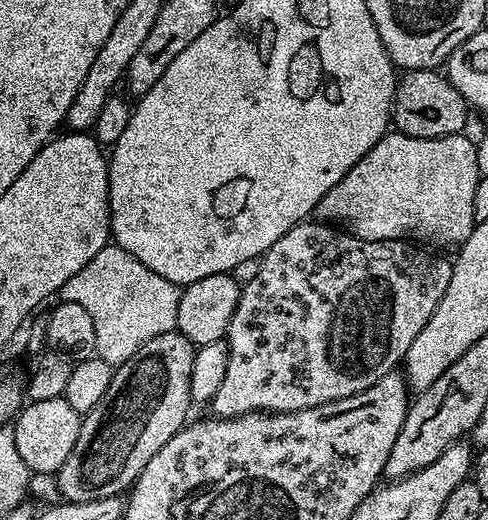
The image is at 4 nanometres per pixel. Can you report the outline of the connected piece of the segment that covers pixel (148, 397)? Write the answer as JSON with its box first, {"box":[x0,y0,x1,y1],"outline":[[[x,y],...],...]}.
{"box":[56,331,195,504],"outline":[[[179,331],[164,332],[159,338],[151,338],[125,364],[116,365],[111,386],[107,394],[89,412],[84,413],[79,438],[75,450],[67,454],[67,462],[56,472],[57,485],[62,497],[70,504],[102,500],[108,496],[121,496],[133,486],[134,480],[151,462],[152,456],[159,454],[159,446],[171,442],[180,428],[190,419],[191,366],[195,346]]]}

